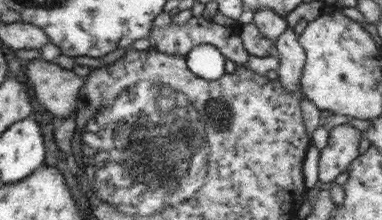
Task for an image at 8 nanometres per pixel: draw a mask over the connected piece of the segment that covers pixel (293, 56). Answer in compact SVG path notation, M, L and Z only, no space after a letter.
M292 27L286 29L275 39L274 53L279 59L276 69L278 81L286 92L299 89L299 77L305 60L302 46L298 43Z

